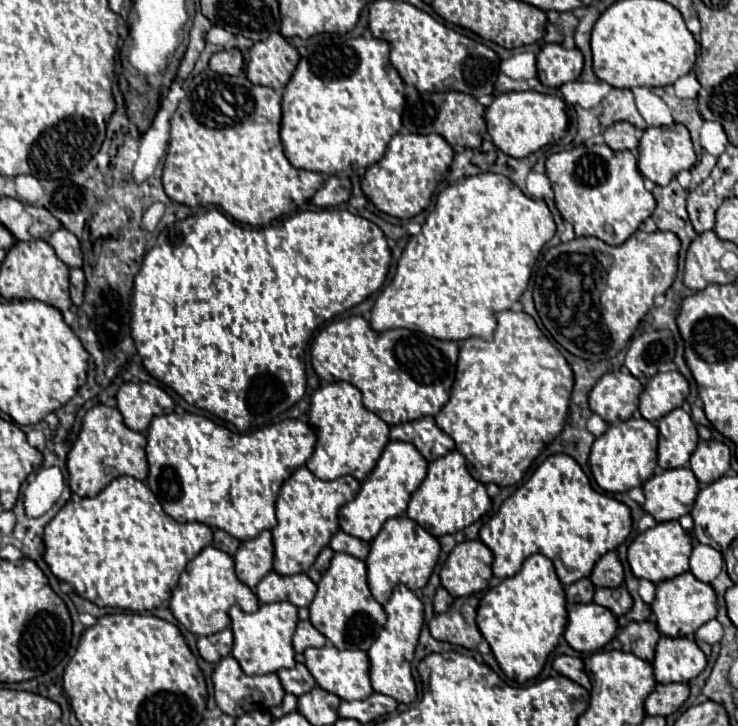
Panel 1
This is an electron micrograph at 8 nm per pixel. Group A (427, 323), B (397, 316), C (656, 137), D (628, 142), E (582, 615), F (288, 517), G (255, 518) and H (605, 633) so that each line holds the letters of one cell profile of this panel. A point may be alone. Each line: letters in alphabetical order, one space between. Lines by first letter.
A B
C
D
E H
F
G

